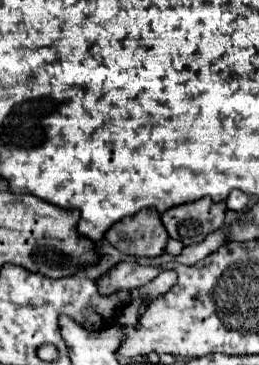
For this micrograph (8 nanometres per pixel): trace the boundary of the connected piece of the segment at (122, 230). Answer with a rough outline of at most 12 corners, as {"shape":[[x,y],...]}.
{"shape":[[155,209],[115,223],[105,239],[125,255],[157,257],[169,235]]}

